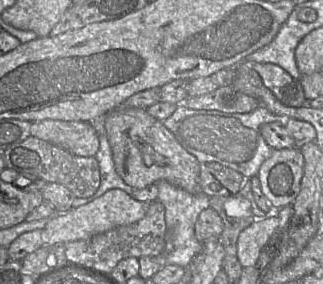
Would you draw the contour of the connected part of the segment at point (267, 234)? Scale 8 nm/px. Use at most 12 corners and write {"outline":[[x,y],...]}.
{"outline":[[276,212],[238,236],[237,258],[254,266],[276,231]]}

